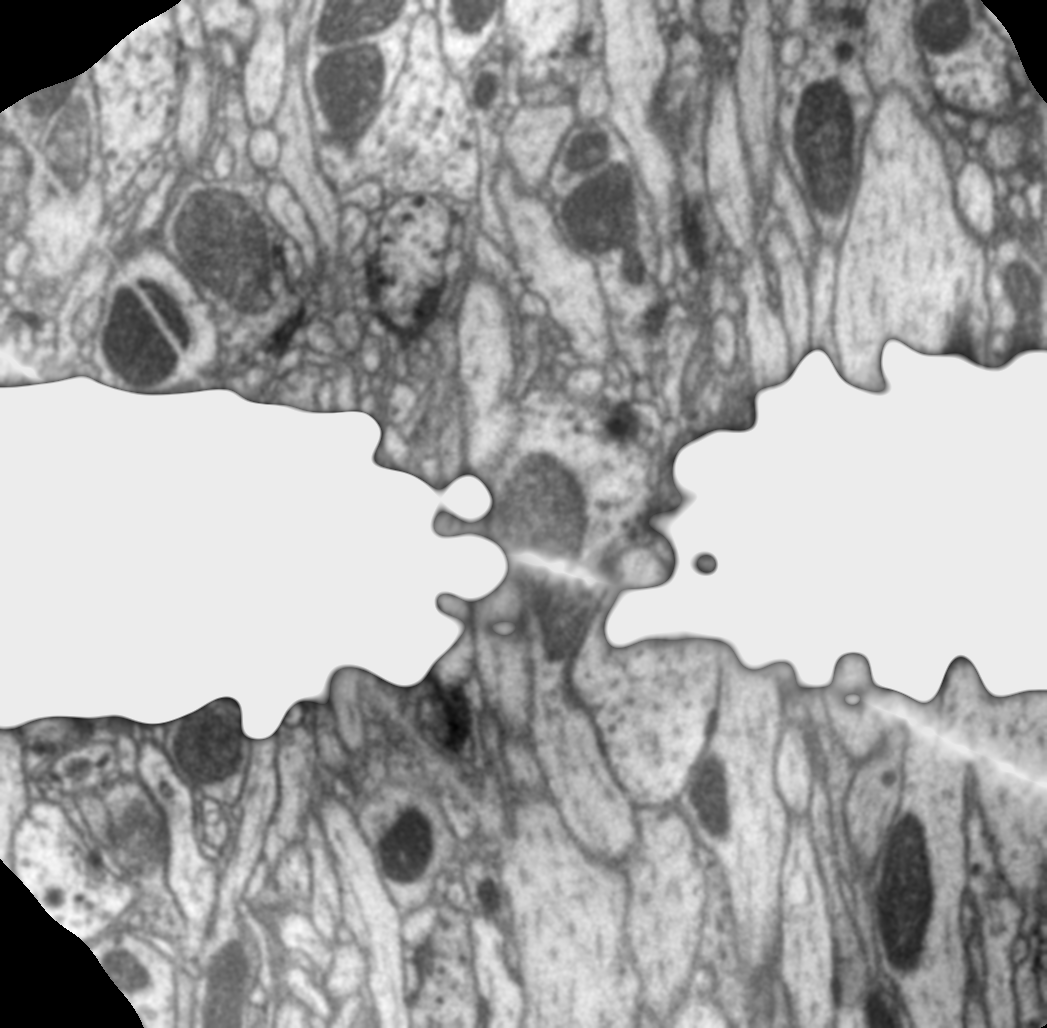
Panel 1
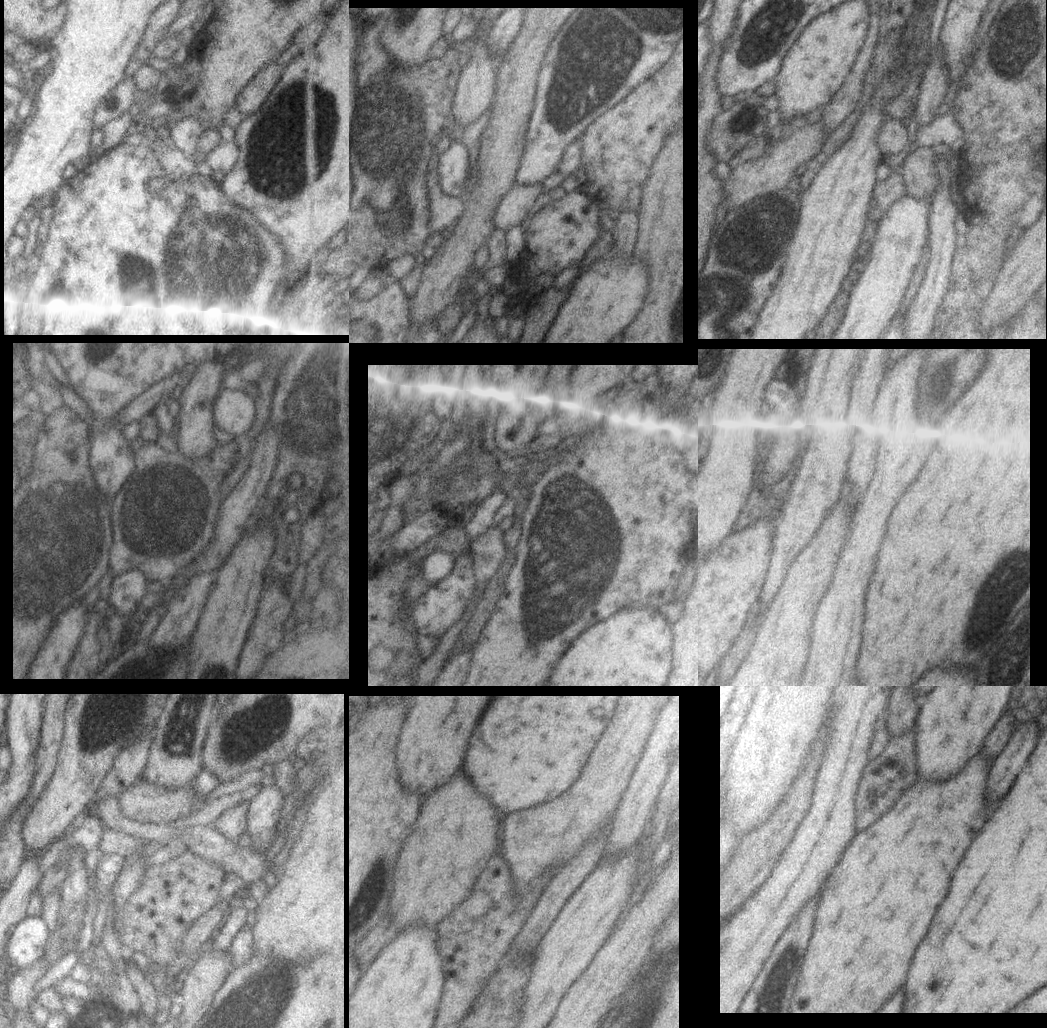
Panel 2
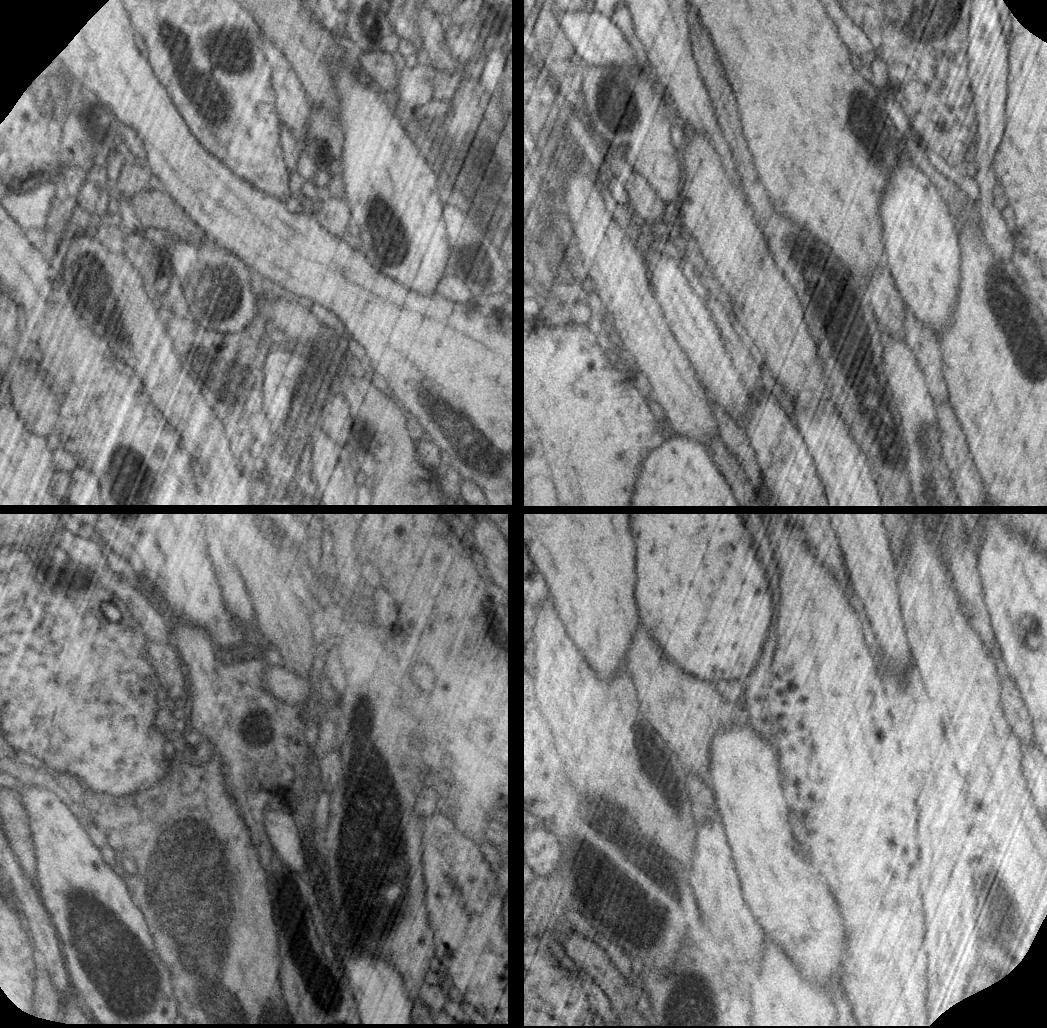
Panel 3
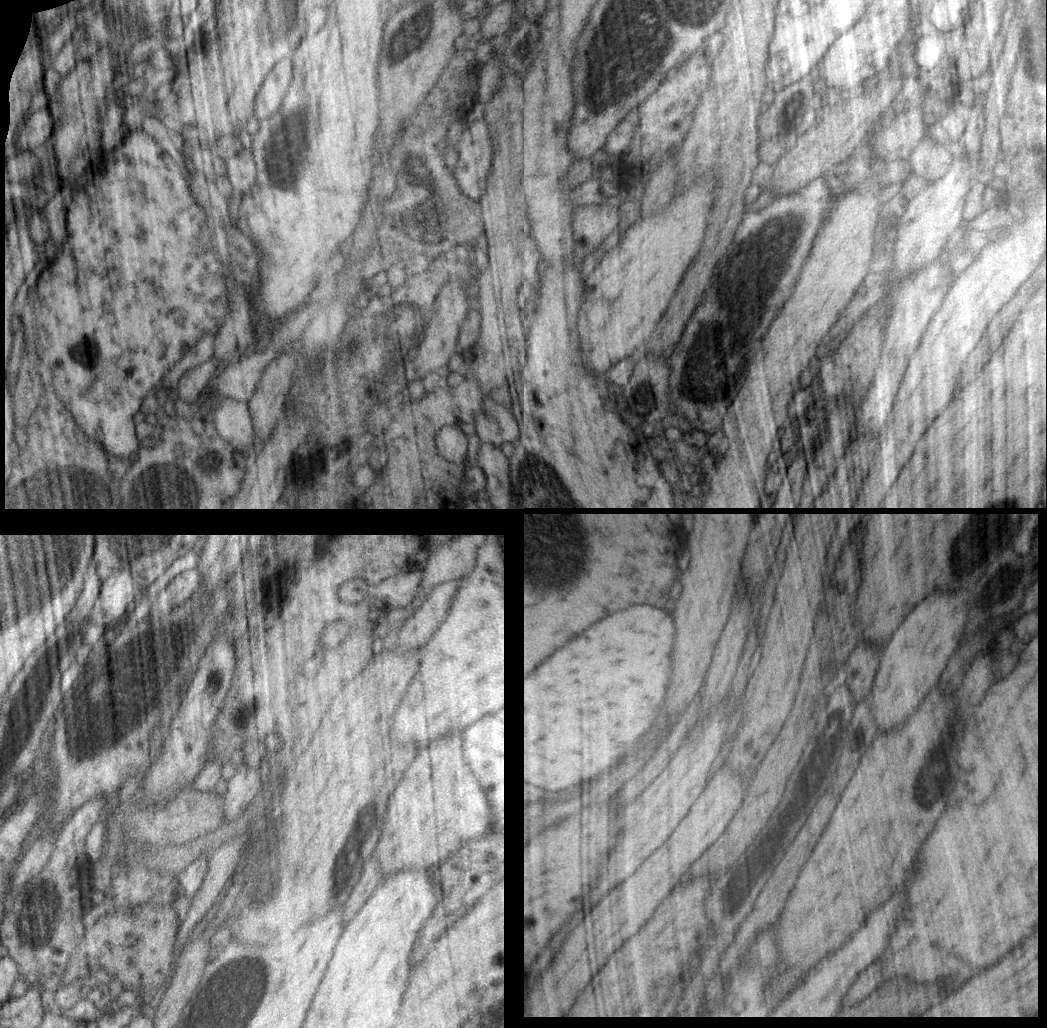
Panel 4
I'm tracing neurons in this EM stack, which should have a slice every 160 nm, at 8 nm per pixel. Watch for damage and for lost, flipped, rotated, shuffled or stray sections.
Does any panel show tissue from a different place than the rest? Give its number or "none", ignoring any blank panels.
none

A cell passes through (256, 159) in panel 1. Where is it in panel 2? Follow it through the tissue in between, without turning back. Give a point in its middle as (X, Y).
(506, 29)

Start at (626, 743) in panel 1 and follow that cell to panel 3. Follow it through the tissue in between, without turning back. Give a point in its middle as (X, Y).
(703, 597)

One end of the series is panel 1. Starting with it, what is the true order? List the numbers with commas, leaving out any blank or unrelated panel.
1, 2, 4, 3

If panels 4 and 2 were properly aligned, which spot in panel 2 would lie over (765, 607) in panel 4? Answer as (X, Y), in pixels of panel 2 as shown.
(762, 600)

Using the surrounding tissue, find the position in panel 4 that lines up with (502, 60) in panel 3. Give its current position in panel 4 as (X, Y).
(852, 216)

